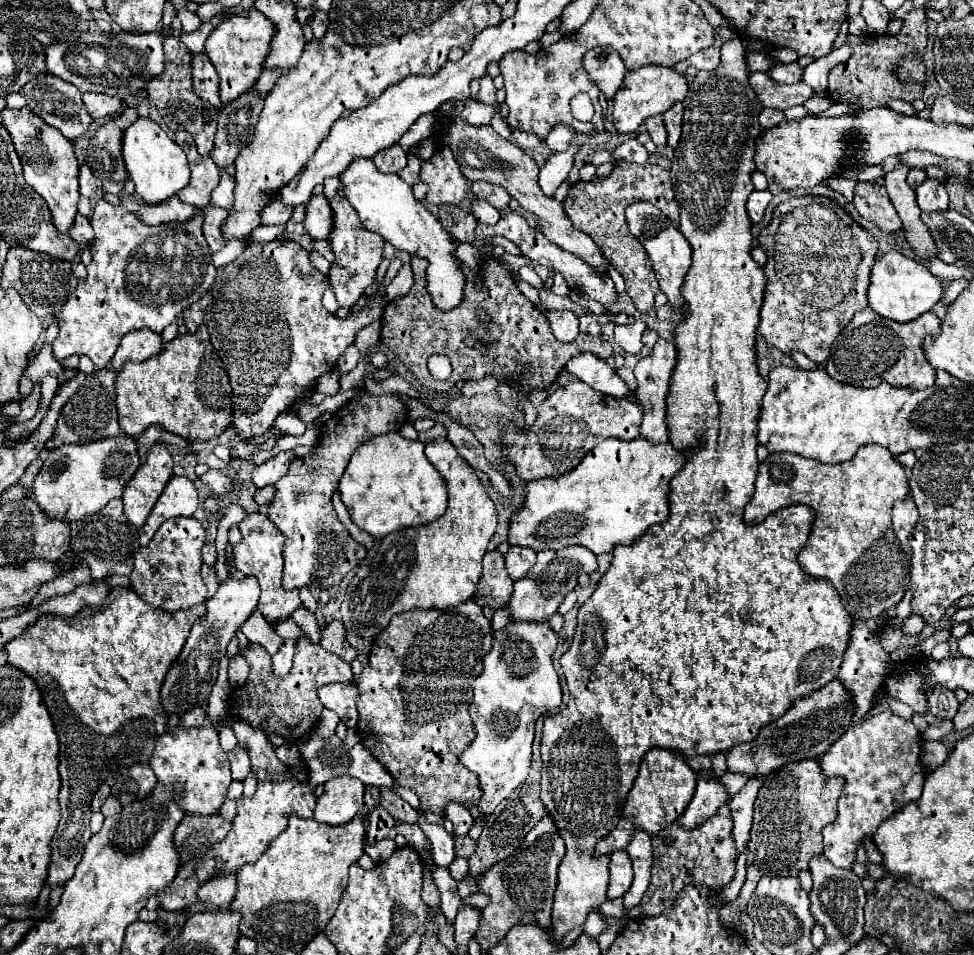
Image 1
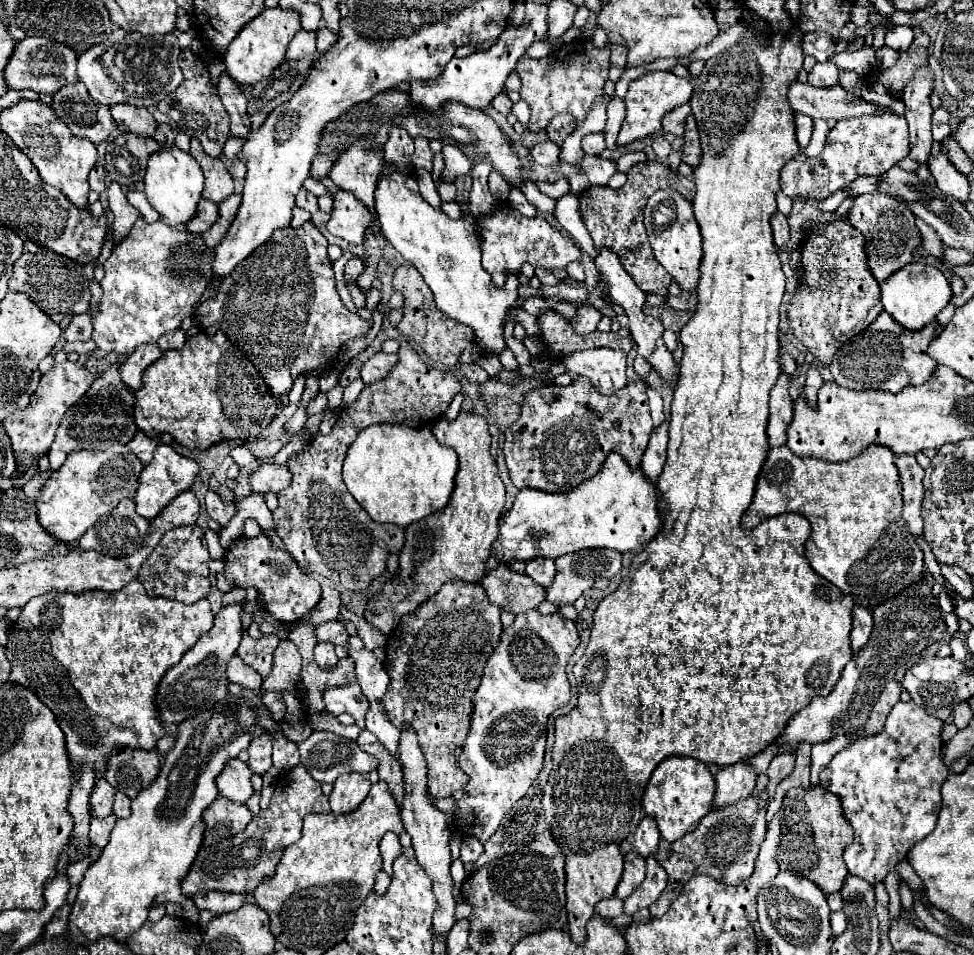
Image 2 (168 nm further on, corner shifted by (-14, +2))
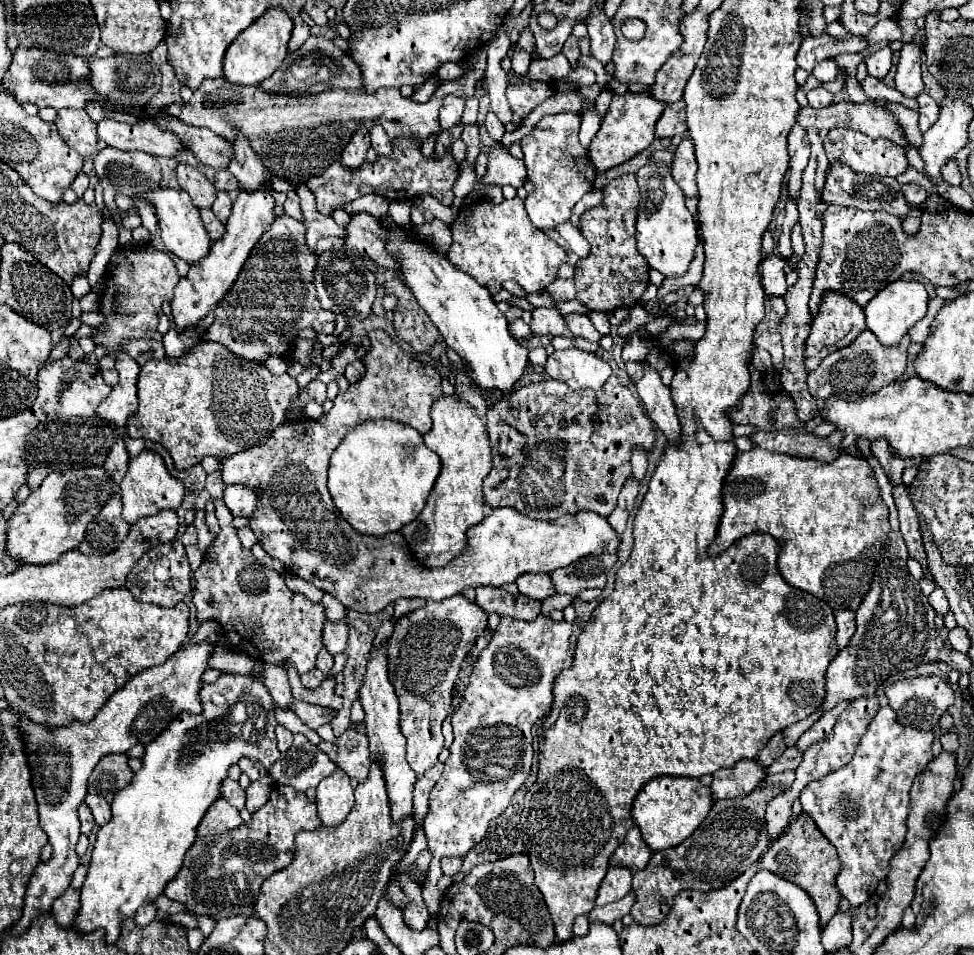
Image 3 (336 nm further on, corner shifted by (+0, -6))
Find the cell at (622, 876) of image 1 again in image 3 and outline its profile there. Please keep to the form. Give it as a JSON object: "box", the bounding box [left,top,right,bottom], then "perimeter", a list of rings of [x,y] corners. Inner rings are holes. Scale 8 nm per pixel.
{"box":[597,867,631,905],"perimeter":[[[611,867],[599,887],[599,893],[597,893],[597,905],[607,905],[607,903],[613,903],[621,897],[625,897],[629,891],[631,891],[631,871],[625,869],[625,867]]]}

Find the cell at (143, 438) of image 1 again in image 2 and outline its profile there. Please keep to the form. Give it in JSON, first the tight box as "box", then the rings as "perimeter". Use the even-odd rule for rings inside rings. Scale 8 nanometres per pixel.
{"box":[127,431,157,465],"perimeter":[[[137,431],[135,437],[127,443],[127,447],[143,461],[143,465],[149,465],[153,461],[153,453],[155,453],[157,441],[147,437],[143,431]]]}

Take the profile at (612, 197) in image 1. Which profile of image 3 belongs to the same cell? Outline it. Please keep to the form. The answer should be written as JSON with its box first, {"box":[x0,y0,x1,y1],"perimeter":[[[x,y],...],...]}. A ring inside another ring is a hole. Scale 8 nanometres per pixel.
{"box":[575,175,649,313],"perimeter":[[[623,175],[623,177],[613,179],[609,183],[609,187],[605,187],[605,197],[597,207],[587,209],[581,215],[579,227],[581,227],[583,237],[591,243],[591,255],[577,263],[577,269],[575,269],[577,290],[575,299],[579,303],[583,303],[589,311],[607,313],[607,311],[613,311],[613,309],[619,309],[619,307],[629,309],[631,305],[635,305],[639,301],[639,297],[647,289],[649,265],[647,265],[645,257],[641,257],[641,253],[637,253],[637,243],[635,243],[635,217],[637,217],[639,201],[641,201],[641,193],[639,193],[639,185],[637,185],[635,175]]]}

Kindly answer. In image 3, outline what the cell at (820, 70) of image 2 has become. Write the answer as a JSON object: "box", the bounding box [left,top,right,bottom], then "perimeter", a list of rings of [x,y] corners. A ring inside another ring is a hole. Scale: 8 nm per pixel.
{"box":[807,87,833,109],"perimeter":[[[823,87],[811,89],[811,91],[807,93],[807,99],[809,99],[809,105],[815,107],[815,109],[821,109],[821,107],[833,103],[833,95],[831,95],[827,89],[823,89]]]}

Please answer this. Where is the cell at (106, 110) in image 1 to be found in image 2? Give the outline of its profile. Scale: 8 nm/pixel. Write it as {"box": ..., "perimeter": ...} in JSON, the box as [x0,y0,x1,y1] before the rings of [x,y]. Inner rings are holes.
{"box":[109,103,157,135],"perimeter":[[[119,103],[119,105],[111,105],[109,109],[111,109],[111,115],[113,115],[115,123],[119,125],[119,129],[123,129],[127,133],[153,135],[155,127],[157,127],[157,121],[153,119],[153,115],[143,107]]]}

